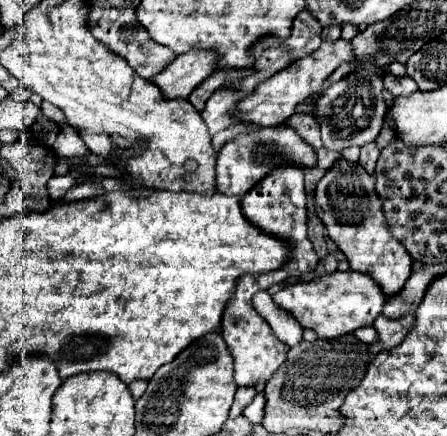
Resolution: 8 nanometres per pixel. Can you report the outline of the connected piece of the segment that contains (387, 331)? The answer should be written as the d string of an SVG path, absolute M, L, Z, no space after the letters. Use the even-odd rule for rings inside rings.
M382 313L380 315L375 320L375 324L373 324L373 328L379 334L379 340L373 342L373 344L369 344L371 360L375 358L375 354L385 352L385 350L391 350L393 346L397 346L407 336L409 328L413 326L413 314L407 314L407 316L398 319L387 318ZM383 319L385 319L385 322L383 322Z

